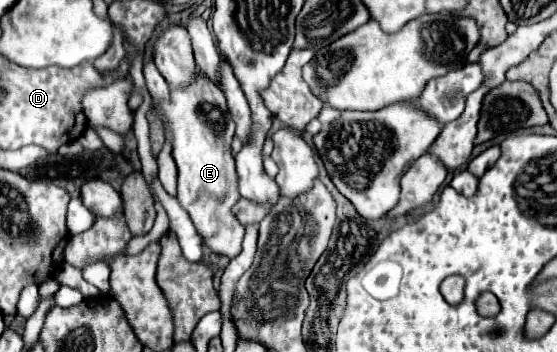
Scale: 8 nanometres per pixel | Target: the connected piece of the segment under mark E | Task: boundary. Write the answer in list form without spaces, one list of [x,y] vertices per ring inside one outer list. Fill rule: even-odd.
[[[196,73],[196,79],[194,79],[192,85],[180,87],[180,89],[170,89],[170,99],[168,101],[150,99],[150,105],[152,105],[152,111],[156,113],[156,117],[162,121],[166,137],[172,143],[172,157],[174,157],[176,167],[178,167],[178,201],[180,201],[180,205],[188,211],[196,231],[200,233],[204,243],[214,253],[226,255],[230,259],[236,257],[242,249],[244,227],[236,221],[236,217],[230,211],[232,205],[240,199],[240,193],[238,193],[238,175],[236,175],[236,169],[234,169],[234,157],[230,153],[230,143],[232,143],[232,137],[234,137],[234,121],[230,121],[230,111],[228,111],[224,93],[218,91],[218,87],[214,83],[210,83],[206,77]],[[206,105],[220,109],[222,119],[224,119],[222,121],[224,125],[222,131],[218,131],[216,123],[212,123],[208,119],[208,115],[204,113]]]

